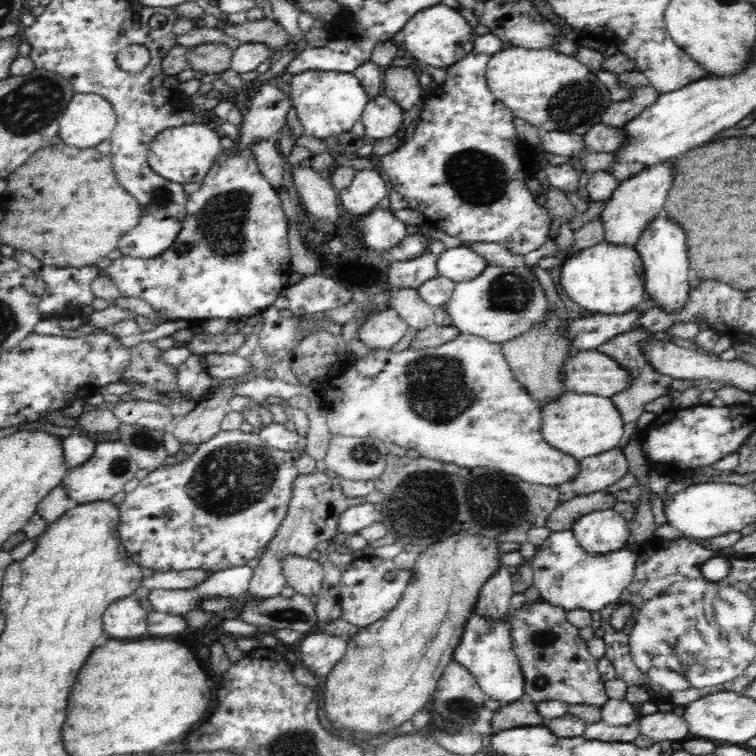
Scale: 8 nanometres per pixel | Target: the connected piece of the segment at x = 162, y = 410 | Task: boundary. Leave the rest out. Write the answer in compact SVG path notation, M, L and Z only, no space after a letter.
M131 399L118 400L112 412L121 423L142 425L148 429L164 432L169 430L175 422L170 409L162 403Z

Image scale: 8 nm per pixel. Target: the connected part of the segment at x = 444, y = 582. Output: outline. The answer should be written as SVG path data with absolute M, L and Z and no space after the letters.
M468 532L434 541L429 547L417 553L412 580L405 586L400 600L383 616L368 626L362 627L349 641L347 649L336 666L325 676L324 714L328 722L344 731L386 734L417 712L428 709L432 693L444 674L460 638L468 616L474 612L480 588L492 580L504 566L498 543L494 538Z

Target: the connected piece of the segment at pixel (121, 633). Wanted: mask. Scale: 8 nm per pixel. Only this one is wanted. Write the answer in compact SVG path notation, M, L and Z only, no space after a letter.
M135 595L125 596L111 602L103 616L104 639L132 640L136 636L146 636L147 616L148 610L142 608L142 604Z

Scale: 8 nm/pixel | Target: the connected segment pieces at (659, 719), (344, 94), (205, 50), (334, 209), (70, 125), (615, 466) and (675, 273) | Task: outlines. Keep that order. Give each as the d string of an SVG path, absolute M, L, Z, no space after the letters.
M656 712L650 716L639 718L639 731L652 738L654 742L660 740L682 740L691 738L688 723L684 717L670 714L670 712Z
M308 70L293 75L289 85L291 101L302 124L303 134L322 140L351 131L370 100L357 76L344 72Z
M223 43L199 44L187 49L186 56L188 67L193 71L221 73L230 68L233 50Z
M296 164L292 166L292 174L295 188L302 198L302 206L310 214L314 214L326 224L333 226L333 236L337 230L336 220L340 216L336 189L331 185L329 179L323 178L310 166L301 167Z
M75 94L59 116L62 143L90 148L110 139L117 124L111 102L99 94Z
M617 447L602 455L580 461L580 474L571 480L570 486L577 496L590 495L617 483L628 470L624 449L620 450Z
M657 212L655 217L644 228L637 239L635 249L642 259L644 267L645 298L656 302L658 307L666 311L679 311L687 301L690 285L688 285L688 246L686 246L686 232L680 224L672 222L666 212Z

